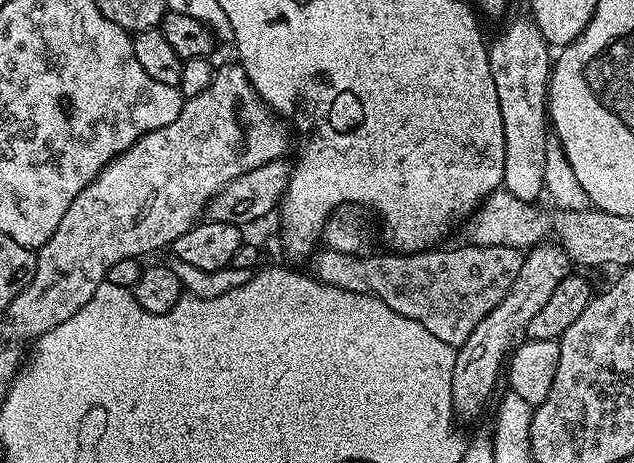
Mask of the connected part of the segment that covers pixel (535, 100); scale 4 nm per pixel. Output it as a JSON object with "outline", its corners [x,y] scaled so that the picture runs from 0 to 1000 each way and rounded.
{"outline":[[[826,39],[809,45],[781,89],[773,89],[768,123],[778,186],[784,186],[790,272],[797,281],[792,404],[817,432],[849,434],[849,423],[855,425],[860,415],[860,324],[866,300],[863,186],[869,168],[871,106],[842,43]]]}

